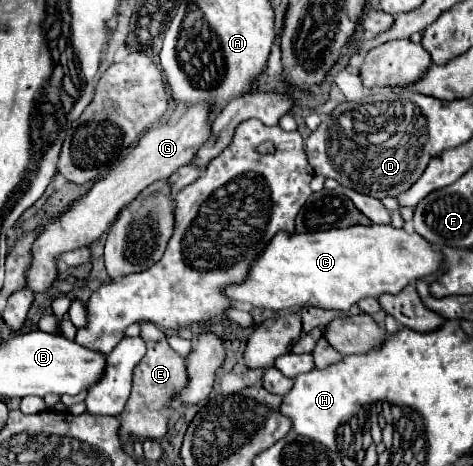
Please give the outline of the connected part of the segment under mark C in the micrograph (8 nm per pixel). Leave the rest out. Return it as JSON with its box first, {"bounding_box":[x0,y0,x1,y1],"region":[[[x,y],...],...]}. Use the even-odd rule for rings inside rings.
{"bounding_box":[223,225,443,311],"region":[[[355,225],[315,233],[279,231],[271,239],[271,245],[253,261],[245,281],[223,287],[223,293],[227,293],[231,301],[271,311],[311,305],[347,311],[365,297],[399,293],[405,285],[435,273],[441,261],[443,255],[421,235],[395,229],[393,225]]]}

